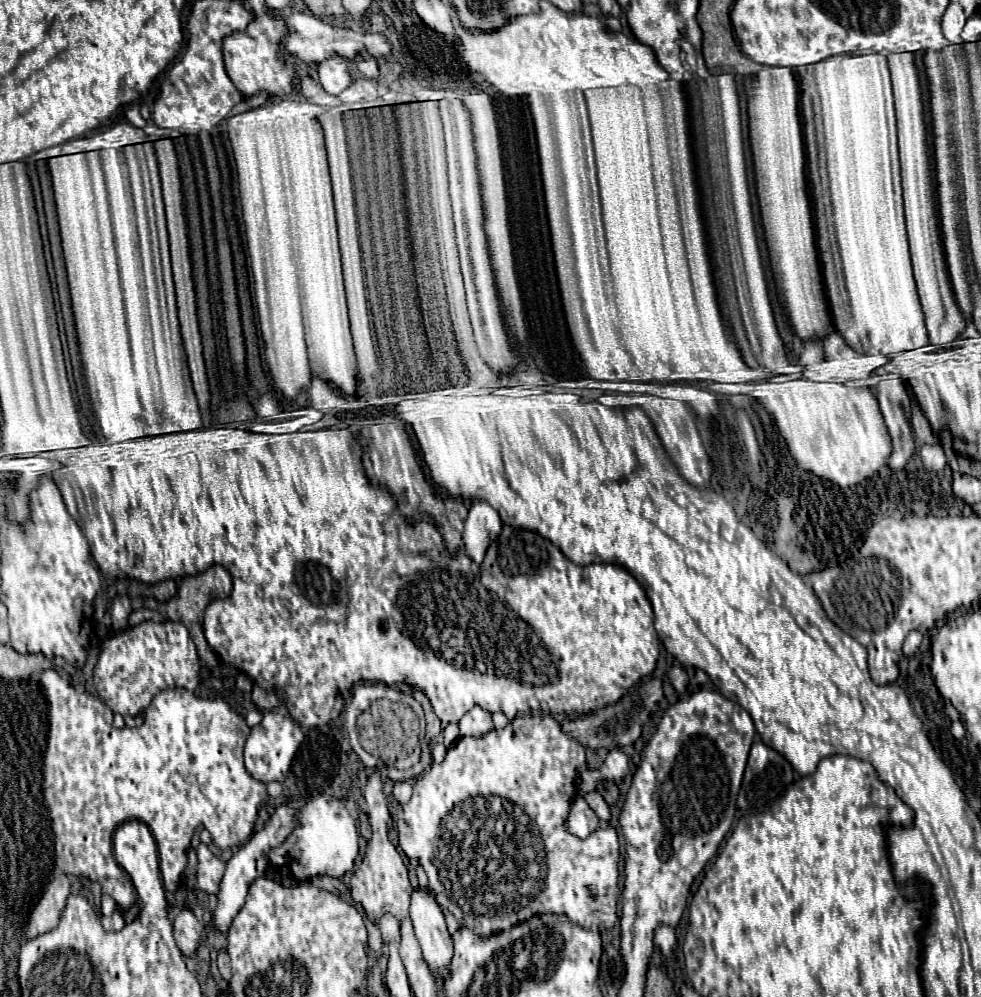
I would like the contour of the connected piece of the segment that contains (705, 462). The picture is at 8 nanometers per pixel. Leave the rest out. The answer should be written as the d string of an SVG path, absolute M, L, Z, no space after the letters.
M602 395L596 401L602 405L608 405L608 407L642 407L644 413L648 415L648 419L652 421L654 431L656 431L664 451L668 453L670 461L676 465L678 473L694 487L702 487L710 479L710 473L712 473L710 459L702 447L694 417L682 401L662 399L662 397L654 397L654 395Z

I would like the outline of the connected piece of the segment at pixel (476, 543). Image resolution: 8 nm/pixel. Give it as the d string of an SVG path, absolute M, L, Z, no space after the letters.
M474 501L468 519L464 523L464 553L474 561L482 563L488 545L500 535L502 521L496 509L492 509L486 501Z

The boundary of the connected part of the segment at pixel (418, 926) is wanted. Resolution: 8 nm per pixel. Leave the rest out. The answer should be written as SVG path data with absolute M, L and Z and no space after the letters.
M422 887L412 891L410 917L430 971L440 981L444 981L444 975L448 973L448 963L452 959L452 937L446 929L440 905Z

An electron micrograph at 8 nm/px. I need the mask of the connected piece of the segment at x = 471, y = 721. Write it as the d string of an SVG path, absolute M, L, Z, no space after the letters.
M476 705L460 719L458 727L460 727L460 735L466 737L466 735L484 735L494 729L494 723L492 723L490 713Z

